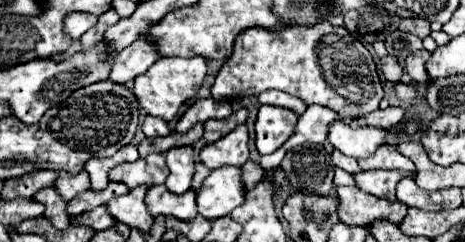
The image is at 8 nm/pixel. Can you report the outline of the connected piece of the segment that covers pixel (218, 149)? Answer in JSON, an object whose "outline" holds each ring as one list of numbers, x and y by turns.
{"outline":[[238,126,234,132,224,136,222,140,208,144,200,152,202,164,210,170,220,166,242,166,248,160,248,132,246,126]]}

